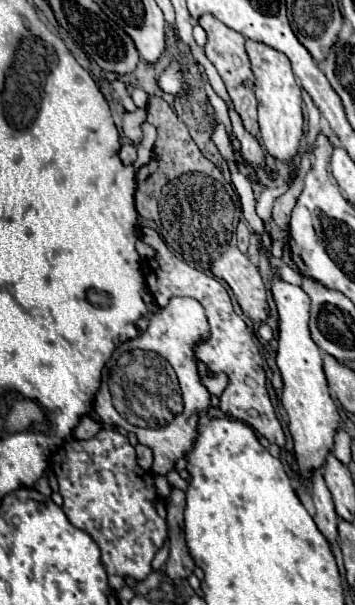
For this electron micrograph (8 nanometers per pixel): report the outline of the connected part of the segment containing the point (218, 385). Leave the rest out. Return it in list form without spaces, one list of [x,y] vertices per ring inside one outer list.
[[[197,361],[197,368],[201,381],[203,385],[208,389],[209,393],[211,395],[220,397],[226,388],[226,385],[228,384],[228,377],[224,373],[219,373],[215,377],[209,377],[206,372],[207,370],[205,365],[201,361]]]

